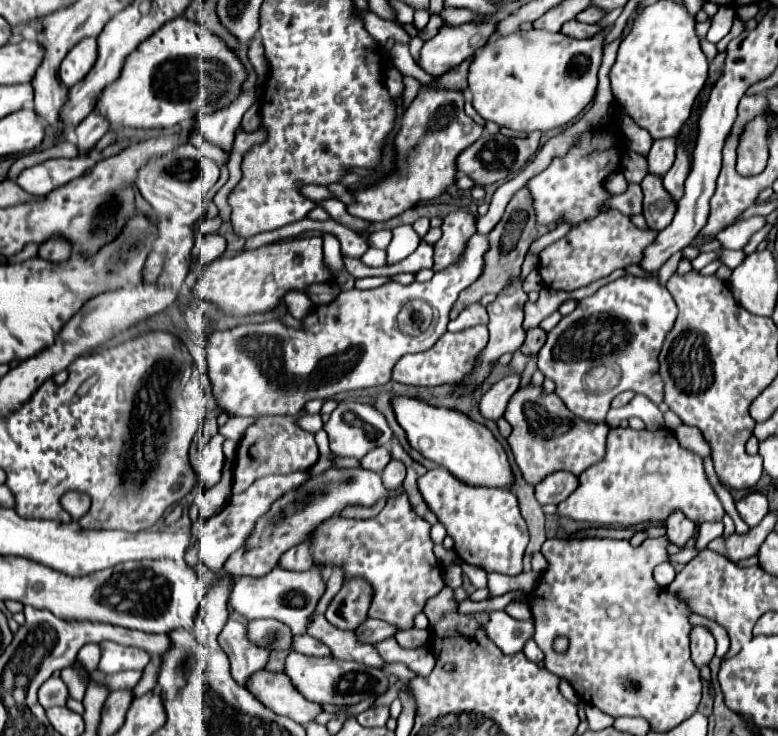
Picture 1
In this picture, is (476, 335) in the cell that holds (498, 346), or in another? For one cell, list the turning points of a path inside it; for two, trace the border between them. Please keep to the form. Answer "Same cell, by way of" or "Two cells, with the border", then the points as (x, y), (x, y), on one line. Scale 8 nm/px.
Two cells, with the border (453, 386), (471, 373), (476, 357), (487, 346), (490, 338), (488, 325)

